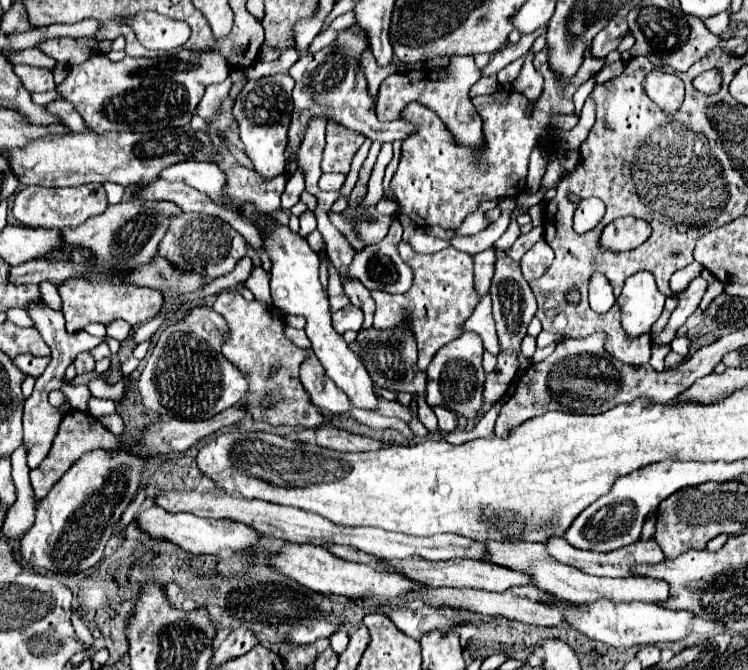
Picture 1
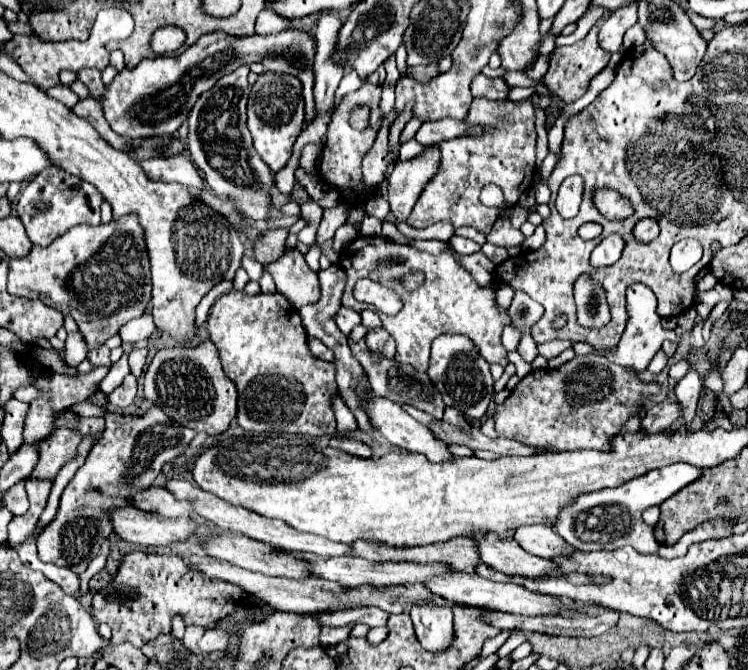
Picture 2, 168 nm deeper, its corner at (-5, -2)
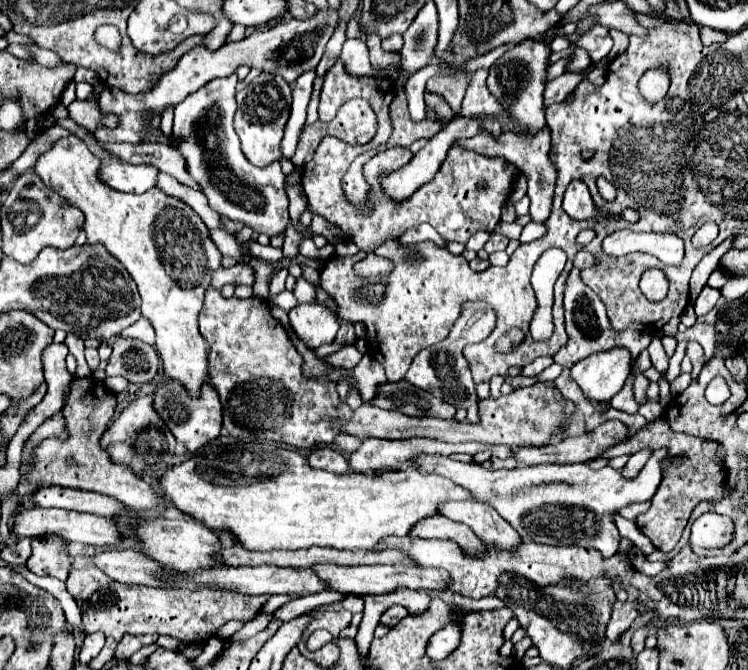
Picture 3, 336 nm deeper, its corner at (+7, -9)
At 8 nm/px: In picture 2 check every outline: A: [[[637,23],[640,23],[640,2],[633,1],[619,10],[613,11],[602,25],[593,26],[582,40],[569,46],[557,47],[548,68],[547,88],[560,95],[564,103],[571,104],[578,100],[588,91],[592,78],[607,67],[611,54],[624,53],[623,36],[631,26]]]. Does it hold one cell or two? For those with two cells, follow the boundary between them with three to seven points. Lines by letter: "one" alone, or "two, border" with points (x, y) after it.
A: two, border (599, 25), (597, 42), (610, 55)

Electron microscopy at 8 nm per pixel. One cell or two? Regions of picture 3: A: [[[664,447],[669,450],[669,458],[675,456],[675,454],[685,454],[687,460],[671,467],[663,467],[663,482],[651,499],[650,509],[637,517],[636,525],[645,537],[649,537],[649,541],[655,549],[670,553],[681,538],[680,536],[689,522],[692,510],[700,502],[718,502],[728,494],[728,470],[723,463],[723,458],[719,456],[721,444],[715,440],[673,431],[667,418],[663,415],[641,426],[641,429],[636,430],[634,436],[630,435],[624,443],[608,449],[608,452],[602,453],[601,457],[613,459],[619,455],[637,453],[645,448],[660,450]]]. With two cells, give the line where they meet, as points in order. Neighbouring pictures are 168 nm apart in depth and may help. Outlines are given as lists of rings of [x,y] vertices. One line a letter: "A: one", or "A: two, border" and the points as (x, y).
A: one

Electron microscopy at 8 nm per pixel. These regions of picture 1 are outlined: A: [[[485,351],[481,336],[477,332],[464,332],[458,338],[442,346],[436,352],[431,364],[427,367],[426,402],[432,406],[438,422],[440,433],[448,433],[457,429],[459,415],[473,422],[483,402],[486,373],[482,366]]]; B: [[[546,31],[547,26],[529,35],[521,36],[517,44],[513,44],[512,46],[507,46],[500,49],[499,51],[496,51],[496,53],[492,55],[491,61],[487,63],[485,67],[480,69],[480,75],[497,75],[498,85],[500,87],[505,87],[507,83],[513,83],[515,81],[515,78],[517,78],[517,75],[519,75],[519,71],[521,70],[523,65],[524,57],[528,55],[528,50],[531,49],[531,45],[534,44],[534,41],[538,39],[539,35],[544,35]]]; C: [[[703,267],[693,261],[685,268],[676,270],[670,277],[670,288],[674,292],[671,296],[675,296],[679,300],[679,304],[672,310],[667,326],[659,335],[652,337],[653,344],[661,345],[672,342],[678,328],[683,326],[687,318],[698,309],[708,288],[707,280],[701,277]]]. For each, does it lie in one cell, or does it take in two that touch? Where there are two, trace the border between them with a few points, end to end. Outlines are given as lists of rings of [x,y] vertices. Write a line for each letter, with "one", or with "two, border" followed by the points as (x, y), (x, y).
A: two, border (432, 407), (434, 405), (445, 405), (458, 415)
B: two, border (523, 57), (520, 56), (511, 61), (495, 74)
C: two, border (700, 275), (697, 275), (682, 290), (674, 293)

